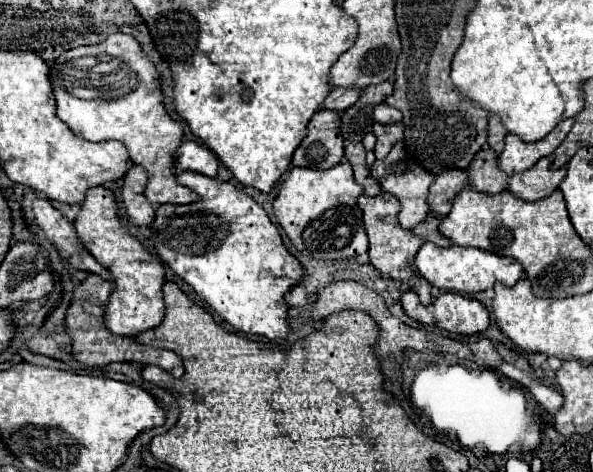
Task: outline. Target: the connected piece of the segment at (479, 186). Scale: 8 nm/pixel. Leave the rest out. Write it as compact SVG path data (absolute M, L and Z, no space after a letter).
M484 147L480 153L476 153L476 157L470 163L468 175L472 189L490 195L506 191L506 183L510 179L506 173L500 171L498 155L494 153L492 147Z

